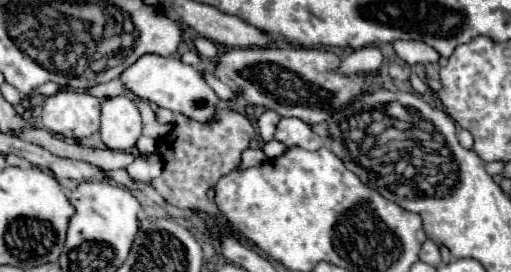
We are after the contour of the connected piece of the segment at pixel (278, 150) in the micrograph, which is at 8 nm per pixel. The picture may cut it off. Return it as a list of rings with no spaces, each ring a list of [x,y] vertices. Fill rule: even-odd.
[[[272,139],[272,141],[268,141],[268,143],[262,145],[262,151],[264,151],[264,155],[266,155],[268,159],[274,159],[274,157],[280,157],[280,155],[286,151],[286,147],[284,147],[280,141]]]

